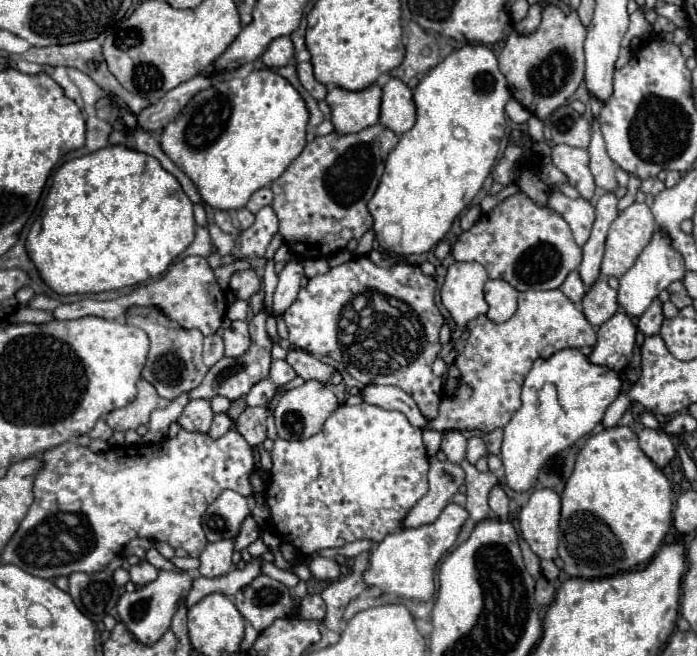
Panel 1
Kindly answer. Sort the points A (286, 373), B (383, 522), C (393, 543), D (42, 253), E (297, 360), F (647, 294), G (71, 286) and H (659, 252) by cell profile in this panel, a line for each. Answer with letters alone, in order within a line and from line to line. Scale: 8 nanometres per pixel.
A
B
C
D G
E
F H

